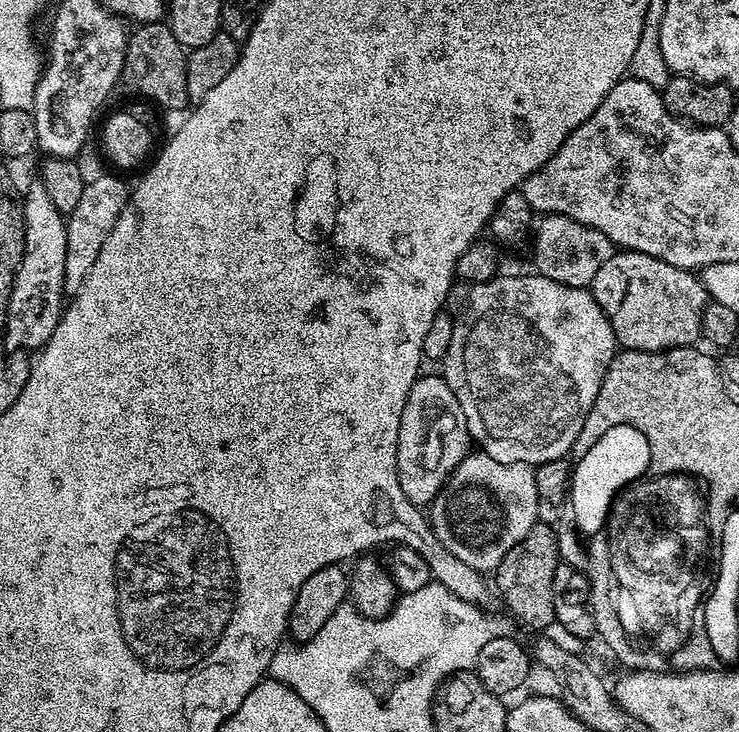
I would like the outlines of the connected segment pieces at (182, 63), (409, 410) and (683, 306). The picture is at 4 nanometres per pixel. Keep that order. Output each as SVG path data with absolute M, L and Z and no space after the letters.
M141 23L128 38L124 59L123 79L132 88L137 88L148 100L164 108L180 108L189 103L186 90L186 49L174 38L167 23Z
M421 375L414 382L406 398L406 406L402 406L402 422L398 426L398 482L402 486L402 494L406 494L408 501L414 505L431 505L452 471L464 461L465 456L469 455L468 444L470 445L470 437L466 418L462 414L462 406L458 406L454 390L450 390L443 375Z
M617 250L594 274L590 291L602 306L621 349L667 352L669 348L695 345L695 340L701 339L702 314L710 299L695 271L675 268L650 254Z

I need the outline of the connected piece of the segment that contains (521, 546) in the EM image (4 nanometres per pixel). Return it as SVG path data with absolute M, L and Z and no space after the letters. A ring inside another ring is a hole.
M536 523L528 531L526 538L522 538L522 542L518 542L518 546L514 546L514 550L510 550L510 554L506 554L506 558L502 558L502 562L494 569L494 577L496 576L494 588L499 599L501 596L504 599L505 606L512 611L513 618L518 623L525 624L528 628L548 628L556 624L556 615L554 614L554 570L558 570L558 566L562 562L556 537L557 529L553 525Z

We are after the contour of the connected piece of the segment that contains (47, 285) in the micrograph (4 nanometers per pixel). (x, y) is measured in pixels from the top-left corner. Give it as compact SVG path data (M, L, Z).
M34 182L26 188L24 205L24 253L20 267L12 283L12 293L8 299L8 317L2 322L4 328L3 347L33 348L39 350L54 334L60 314L66 307L64 291L64 271L66 270L66 236L65 213L59 212L50 202L50 194L40 182Z

